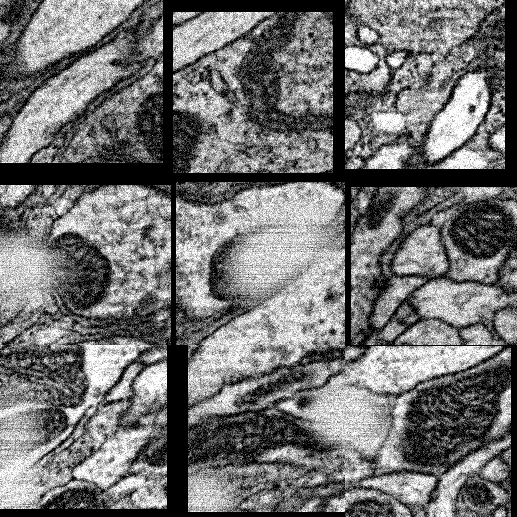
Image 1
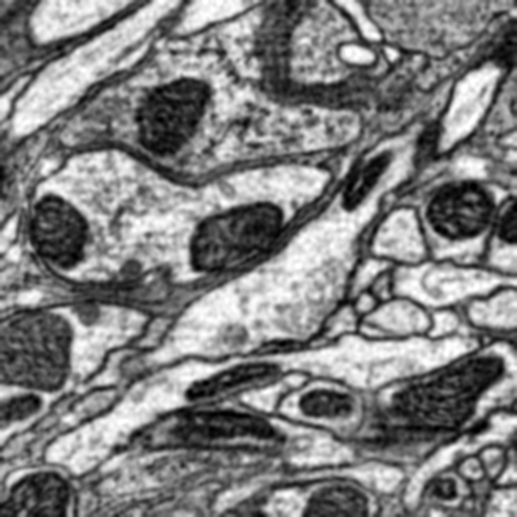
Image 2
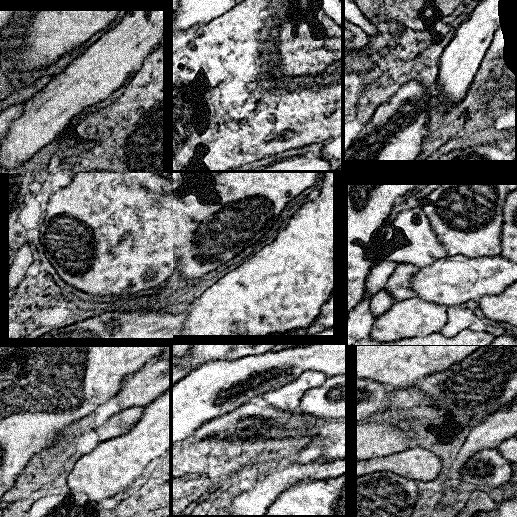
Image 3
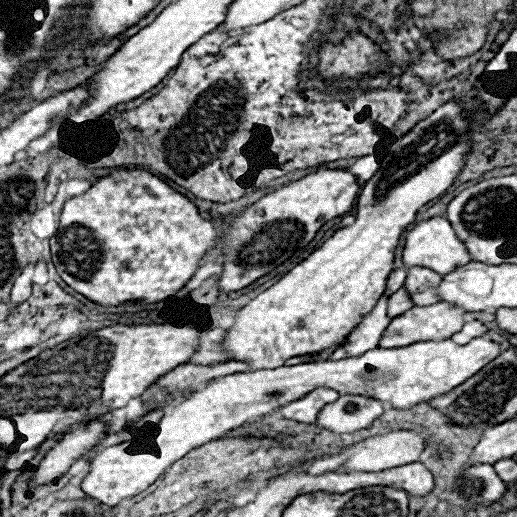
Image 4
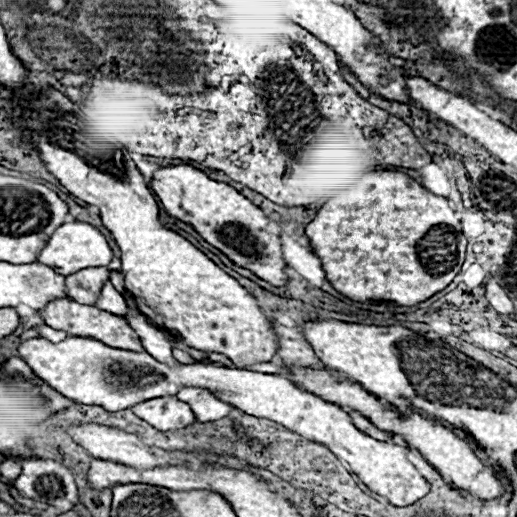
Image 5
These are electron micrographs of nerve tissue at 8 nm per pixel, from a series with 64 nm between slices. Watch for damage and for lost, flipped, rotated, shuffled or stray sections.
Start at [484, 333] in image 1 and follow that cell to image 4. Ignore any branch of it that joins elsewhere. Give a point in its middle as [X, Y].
[473, 330]

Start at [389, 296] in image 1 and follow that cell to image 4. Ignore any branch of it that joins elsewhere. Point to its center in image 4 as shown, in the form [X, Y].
[397, 280]

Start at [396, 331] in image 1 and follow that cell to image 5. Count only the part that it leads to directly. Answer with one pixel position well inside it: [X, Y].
[109, 300]

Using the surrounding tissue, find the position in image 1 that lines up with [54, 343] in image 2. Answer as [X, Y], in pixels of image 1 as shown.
[76, 360]

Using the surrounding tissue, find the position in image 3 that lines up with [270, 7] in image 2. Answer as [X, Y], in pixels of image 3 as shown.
[246, 6]

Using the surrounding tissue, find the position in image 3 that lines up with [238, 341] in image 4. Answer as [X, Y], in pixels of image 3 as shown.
[212, 322]

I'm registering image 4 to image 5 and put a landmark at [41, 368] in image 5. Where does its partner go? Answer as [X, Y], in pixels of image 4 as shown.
[475, 368]

